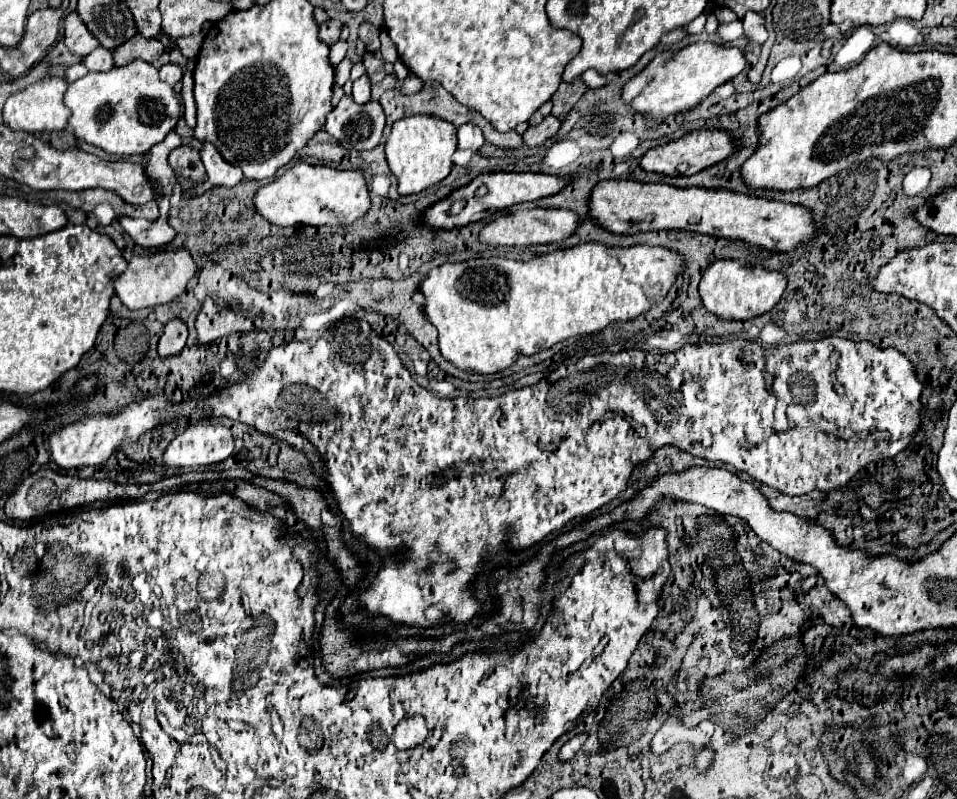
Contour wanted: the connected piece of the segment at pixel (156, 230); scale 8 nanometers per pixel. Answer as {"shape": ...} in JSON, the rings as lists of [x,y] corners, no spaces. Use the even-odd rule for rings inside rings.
{"shape":[[[161,214],[159,220],[143,220],[143,218],[119,218],[123,230],[135,240],[135,244],[145,248],[159,248],[169,244],[175,238],[175,230],[169,226],[167,216]]]}

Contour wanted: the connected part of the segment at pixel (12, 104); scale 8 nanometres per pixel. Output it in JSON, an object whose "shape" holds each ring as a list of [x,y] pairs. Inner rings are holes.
{"shape":[[[53,76],[53,78],[43,78],[31,86],[27,86],[25,90],[11,94],[3,108],[3,122],[7,126],[13,126],[13,130],[27,130],[27,132],[63,130],[71,116],[71,110],[63,104],[65,90],[67,90],[67,80]]]}

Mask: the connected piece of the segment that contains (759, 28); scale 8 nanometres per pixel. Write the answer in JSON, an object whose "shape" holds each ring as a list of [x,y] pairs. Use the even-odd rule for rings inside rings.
{"shape":[[[747,12],[743,18],[743,26],[745,26],[745,36],[753,42],[763,44],[767,40],[767,28],[765,28],[765,20],[763,14],[757,12]]]}

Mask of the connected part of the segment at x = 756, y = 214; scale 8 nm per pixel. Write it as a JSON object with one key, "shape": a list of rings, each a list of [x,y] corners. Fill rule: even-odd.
{"shape":[[[605,180],[591,194],[591,216],[615,234],[635,234],[647,230],[693,230],[701,234],[745,240],[771,252],[793,252],[807,238],[813,238],[815,224],[803,206],[769,198],[749,196],[727,188],[677,188],[671,184],[647,184],[635,180]]]}

